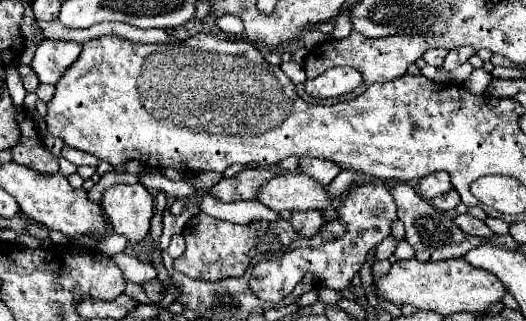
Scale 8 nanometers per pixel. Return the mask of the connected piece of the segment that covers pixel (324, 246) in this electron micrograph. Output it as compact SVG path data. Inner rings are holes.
M363 183L349 189L345 201L341 201L341 205L337 207L337 213L339 221L347 229L341 237L325 241L319 247L299 247L279 257L259 261L253 267L249 279L251 293L269 305L277 305L295 289L295 285L303 279L305 271L313 273L327 289L347 289L351 285L351 279L359 273L363 261L367 259L367 253L391 235L391 223L397 219L397 209L391 193L385 187Z

